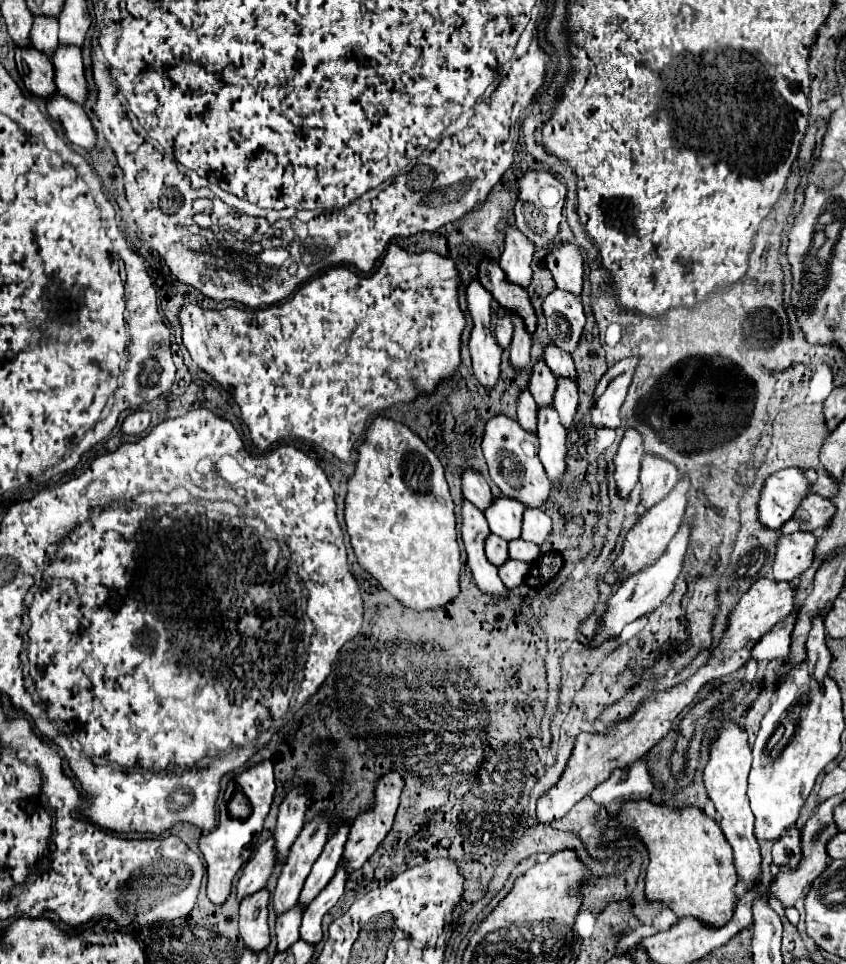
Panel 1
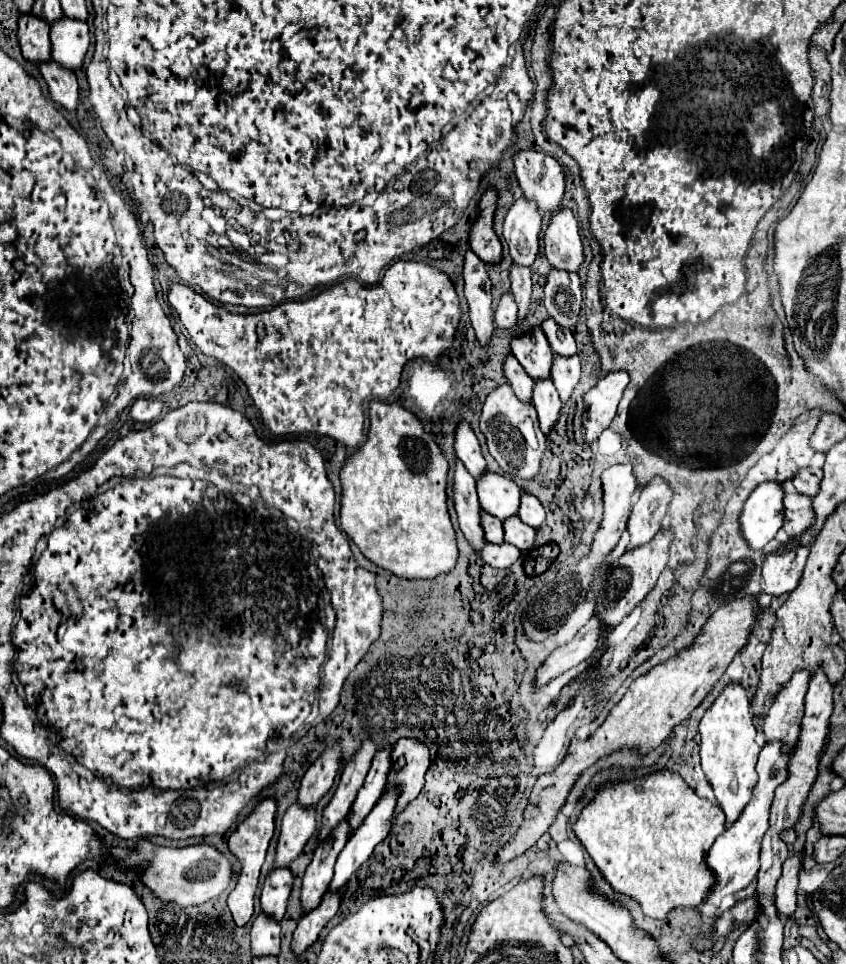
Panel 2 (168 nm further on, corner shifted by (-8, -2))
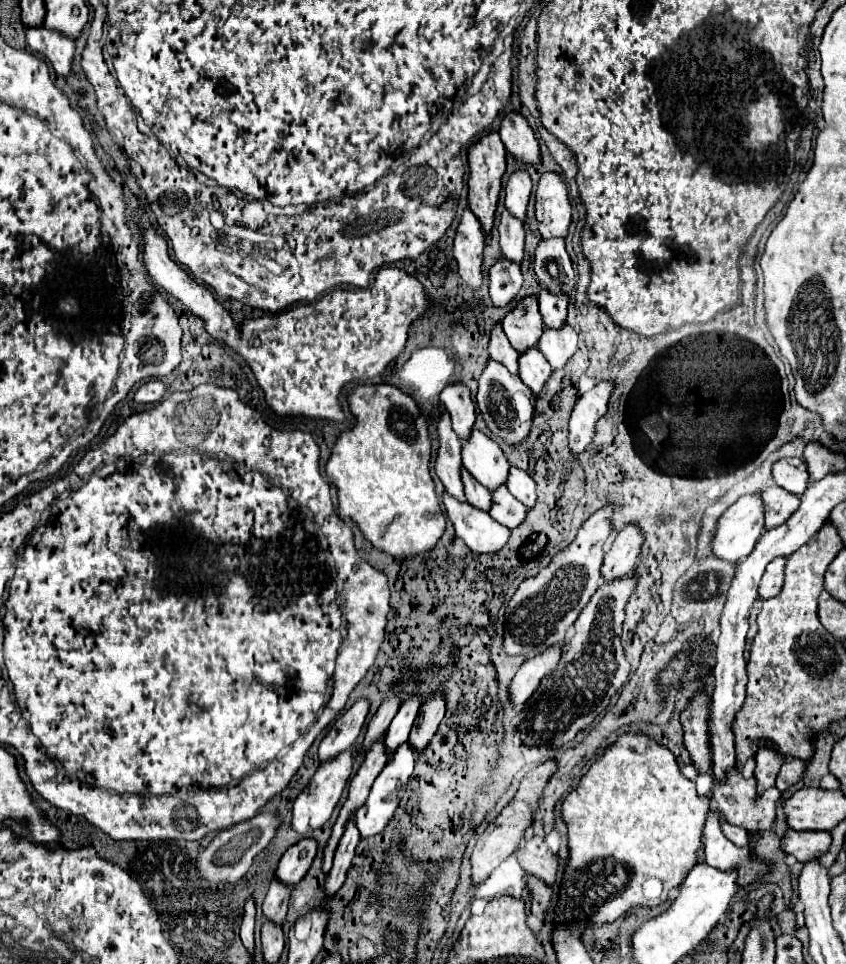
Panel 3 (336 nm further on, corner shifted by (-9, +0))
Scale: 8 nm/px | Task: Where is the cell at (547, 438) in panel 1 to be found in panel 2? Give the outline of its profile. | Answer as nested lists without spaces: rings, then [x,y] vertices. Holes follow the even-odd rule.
[[[543,380],[543,384],[535,384],[533,406],[539,414],[539,424],[543,434],[549,436],[555,430],[555,424],[559,422],[561,416],[561,400],[551,380]]]

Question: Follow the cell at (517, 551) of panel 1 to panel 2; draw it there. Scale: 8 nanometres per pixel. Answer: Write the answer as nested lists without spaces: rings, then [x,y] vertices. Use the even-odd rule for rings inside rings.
[[[517,516],[515,520],[505,520],[503,522],[505,528],[505,542],[517,546],[521,552],[527,552],[535,546],[535,528],[527,528],[527,524],[523,524]]]

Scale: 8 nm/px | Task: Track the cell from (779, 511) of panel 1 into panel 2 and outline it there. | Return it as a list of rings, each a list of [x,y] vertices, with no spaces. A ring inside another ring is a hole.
[[[777,480],[759,484],[747,498],[739,520],[751,548],[765,548],[783,526],[783,498],[783,482]]]

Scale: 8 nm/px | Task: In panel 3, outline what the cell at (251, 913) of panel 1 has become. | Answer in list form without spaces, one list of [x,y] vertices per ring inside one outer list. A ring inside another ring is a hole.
[[[302,838],[298,844],[294,844],[292,848],[286,850],[286,854],[282,856],[282,860],[278,864],[276,876],[282,882],[296,886],[308,872],[310,864],[316,856],[316,850],[318,850],[318,842],[314,838]]]

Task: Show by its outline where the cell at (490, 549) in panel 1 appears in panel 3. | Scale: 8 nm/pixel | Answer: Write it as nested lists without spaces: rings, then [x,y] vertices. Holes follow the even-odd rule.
[[[464,466],[460,468],[460,476],[462,476],[466,500],[472,502],[472,506],[480,506],[480,510],[488,510],[488,506],[492,502],[490,490],[486,486],[482,486],[480,482],[476,482],[476,478],[472,478],[472,474]]]

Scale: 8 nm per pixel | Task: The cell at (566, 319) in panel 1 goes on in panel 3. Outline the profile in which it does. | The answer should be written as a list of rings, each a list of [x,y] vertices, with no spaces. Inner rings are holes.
[[[540,238],[534,252],[534,272],[550,290],[570,294],[576,286],[576,272],[564,248],[564,238]]]

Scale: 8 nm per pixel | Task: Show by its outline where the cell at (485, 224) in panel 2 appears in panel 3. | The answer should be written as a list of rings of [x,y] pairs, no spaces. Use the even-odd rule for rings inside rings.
[[[490,132],[488,136],[480,138],[476,144],[472,144],[468,148],[468,168],[470,168],[470,172],[468,172],[468,204],[470,204],[472,212],[480,218],[484,232],[488,232],[494,222],[502,176],[506,172],[506,150],[504,150],[504,144],[502,144],[498,132]]]

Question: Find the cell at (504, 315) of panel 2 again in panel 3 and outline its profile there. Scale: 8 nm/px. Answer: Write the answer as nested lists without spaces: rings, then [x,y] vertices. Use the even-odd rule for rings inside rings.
[[[508,258],[496,260],[488,270],[488,278],[490,278],[490,296],[496,306],[506,306],[522,286],[520,264]]]

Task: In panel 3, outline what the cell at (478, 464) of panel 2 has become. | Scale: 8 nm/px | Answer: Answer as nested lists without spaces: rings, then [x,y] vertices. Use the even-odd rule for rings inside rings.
[[[462,382],[450,384],[442,390],[440,400],[444,402],[444,406],[448,408],[448,412],[452,416],[454,432],[460,438],[466,438],[470,434],[472,426],[474,426],[474,420],[476,420],[476,408],[474,408],[474,402],[472,402],[470,388]]]

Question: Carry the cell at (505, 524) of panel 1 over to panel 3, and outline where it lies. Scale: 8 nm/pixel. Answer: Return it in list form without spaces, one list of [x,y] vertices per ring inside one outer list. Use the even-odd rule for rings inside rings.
[[[476,426],[468,440],[462,440],[462,462],[478,482],[488,486],[488,490],[494,490],[504,482],[510,466],[502,448]]]

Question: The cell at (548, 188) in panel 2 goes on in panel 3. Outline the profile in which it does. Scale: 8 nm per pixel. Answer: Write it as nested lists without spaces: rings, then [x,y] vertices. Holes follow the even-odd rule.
[[[508,112],[500,124],[500,136],[506,146],[506,152],[522,162],[538,162],[538,140],[520,112]]]

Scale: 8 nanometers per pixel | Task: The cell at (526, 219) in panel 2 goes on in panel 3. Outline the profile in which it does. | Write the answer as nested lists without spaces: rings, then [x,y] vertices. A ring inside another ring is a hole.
[[[516,170],[508,178],[508,184],[506,184],[504,192],[506,192],[508,210],[512,210],[512,214],[516,214],[516,218],[520,218],[524,222],[526,220],[528,198],[530,198],[530,192],[532,192],[530,174],[526,170]]]

